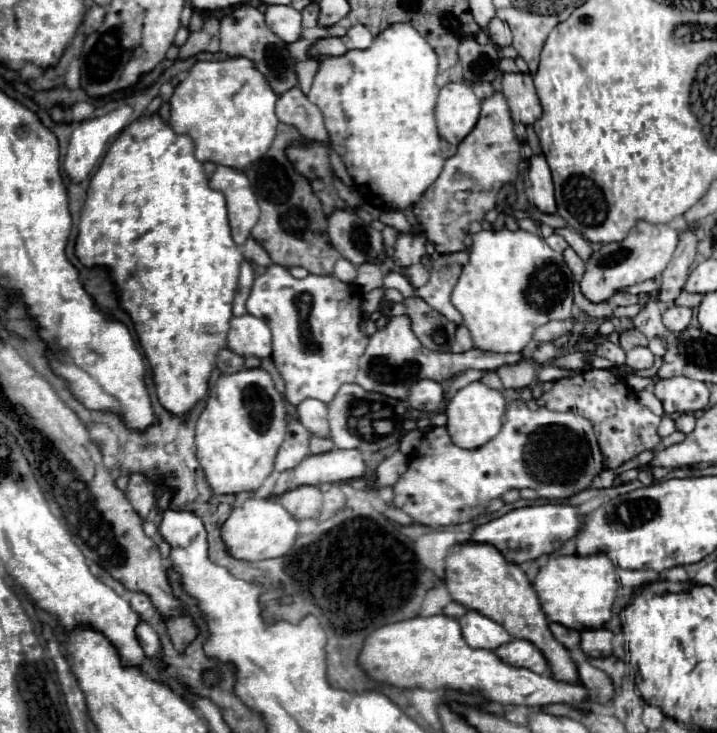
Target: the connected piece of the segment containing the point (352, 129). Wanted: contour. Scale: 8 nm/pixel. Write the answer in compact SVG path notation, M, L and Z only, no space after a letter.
M393 23L375 37L369 49L347 51L341 57L325 57L319 63L307 97L321 109L331 145L341 155L357 191L365 203L377 209L409 209L439 177L441 169L445 169L445 159L441 157L441 139L435 125L435 101L439 95L435 77L437 55L419 35L419 31L411 27L411 23Z

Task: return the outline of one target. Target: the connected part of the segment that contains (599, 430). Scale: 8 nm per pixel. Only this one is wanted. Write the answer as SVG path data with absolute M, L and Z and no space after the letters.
M577 371L567 377L561 377L545 391L537 403L551 411L569 411L583 415L595 427L599 449L603 453L605 469L617 469L621 463L637 457L643 451L653 451L661 443L657 427L661 417L637 401L637 395L625 385L625 381L611 371Z

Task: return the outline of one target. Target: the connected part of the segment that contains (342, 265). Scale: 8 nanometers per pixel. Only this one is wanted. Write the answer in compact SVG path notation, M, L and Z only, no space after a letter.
M341 257L341 259L335 263L333 275L335 275L337 279L341 279L343 283L353 283L353 281L355 281L355 275L357 275L357 267L355 267L351 261L347 261L347 259Z

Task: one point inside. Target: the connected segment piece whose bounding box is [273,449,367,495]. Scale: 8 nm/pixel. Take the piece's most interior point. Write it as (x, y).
(338, 465)

